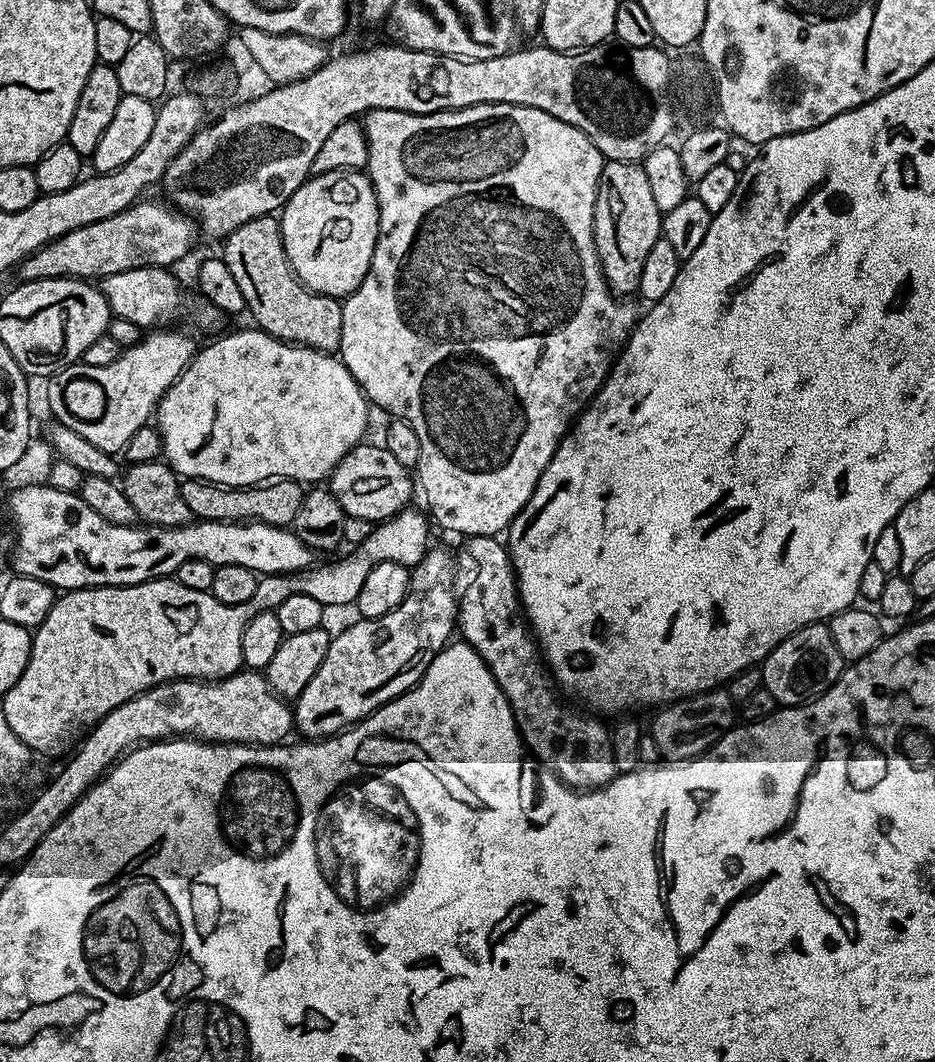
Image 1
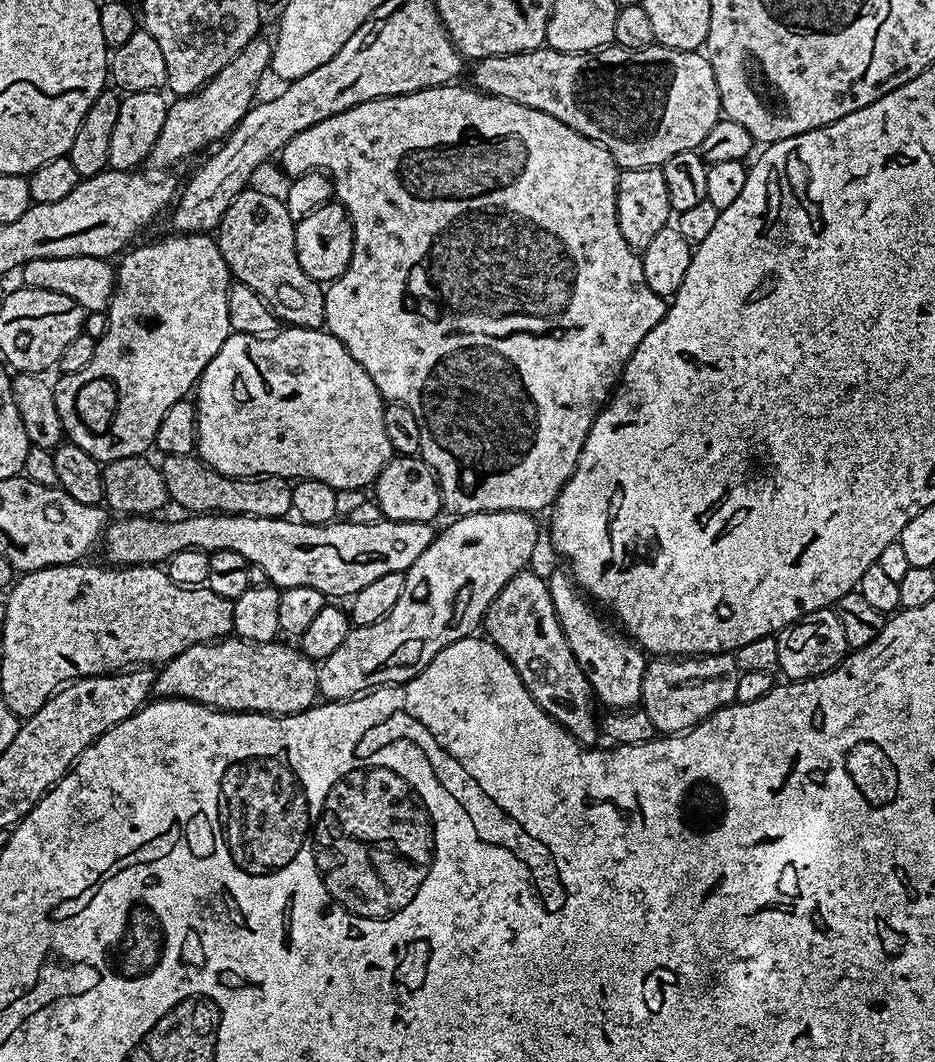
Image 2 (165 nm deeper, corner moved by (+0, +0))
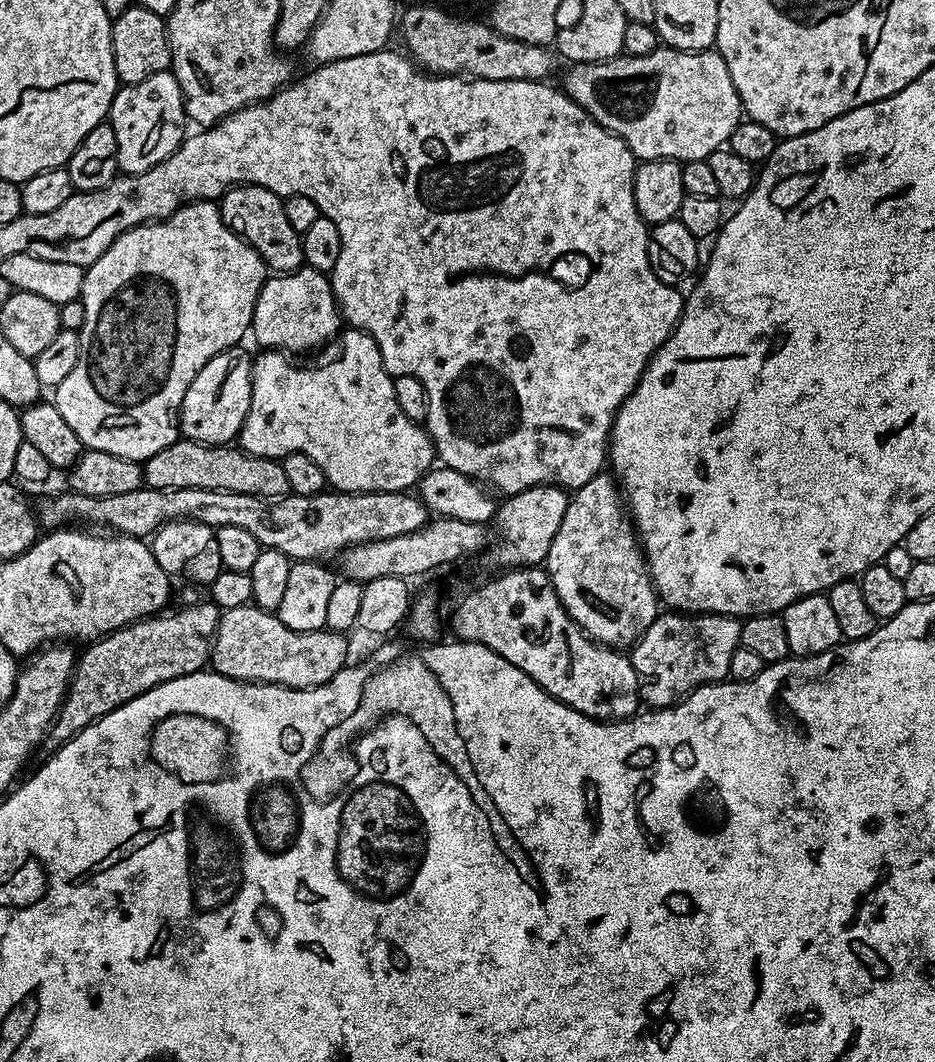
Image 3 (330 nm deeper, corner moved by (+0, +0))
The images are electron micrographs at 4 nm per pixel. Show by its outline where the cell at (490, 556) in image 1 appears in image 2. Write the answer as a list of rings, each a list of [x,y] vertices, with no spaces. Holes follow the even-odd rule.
[[[525,570],[514,574],[514,578],[510,578],[506,582],[506,586],[502,586],[502,590],[494,598],[494,602],[490,602],[484,615],[483,635],[491,640],[498,650],[502,650],[502,654],[514,666],[522,686],[526,686],[530,698],[534,698],[534,702],[538,702],[538,706],[542,706],[542,710],[546,714],[553,716],[580,745],[595,745],[599,741],[596,739],[601,739],[602,728],[598,723],[598,716],[596,720],[597,705],[594,703],[592,687],[586,674],[582,674],[582,670],[570,650],[566,634],[558,622],[558,614],[554,610],[554,602],[550,598],[547,579],[532,571]]]

